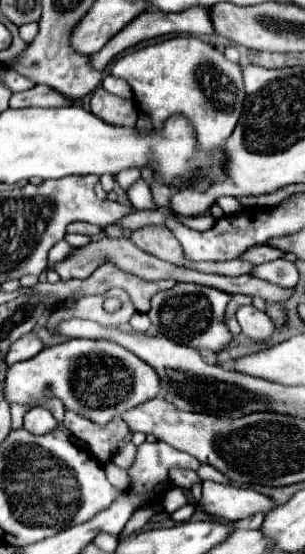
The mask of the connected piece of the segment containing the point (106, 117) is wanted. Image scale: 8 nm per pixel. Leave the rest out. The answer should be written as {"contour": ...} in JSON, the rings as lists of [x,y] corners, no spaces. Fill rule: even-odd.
{"contour":[[[98,87],[92,93],[90,109],[104,123],[110,123],[116,127],[134,127],[136,125],[138,111],[136,111],[134,101],[126,101],[126,99],[116,97],[116,95],[110,95],[104,87]]]}

